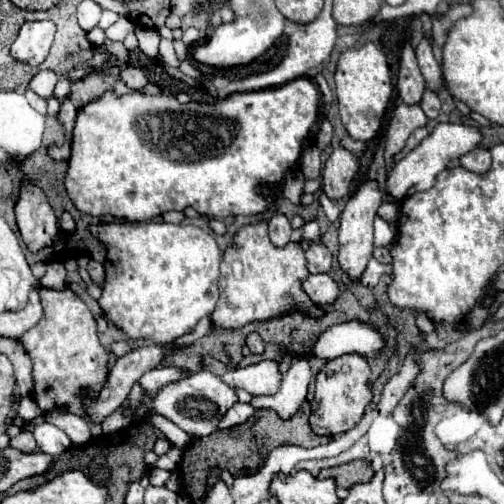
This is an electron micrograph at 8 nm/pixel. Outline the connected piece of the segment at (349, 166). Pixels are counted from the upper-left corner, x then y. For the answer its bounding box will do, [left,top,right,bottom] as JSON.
[322,146,358,200]

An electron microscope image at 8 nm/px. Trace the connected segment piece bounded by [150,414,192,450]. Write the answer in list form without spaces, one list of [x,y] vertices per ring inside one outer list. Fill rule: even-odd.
[[[150,416],[150,422],[158,428],[158,430],[162,430],[164,434],[166,434],[166,438],[176,446],[176,448],[180,448],[180,450],[184,450],[186,446],[188,446],[188,442],[192,440],[182,428],[178,428],[176,424],[172,424],[170,420],[166,420],[166,418],[162,418],[162,416]]]

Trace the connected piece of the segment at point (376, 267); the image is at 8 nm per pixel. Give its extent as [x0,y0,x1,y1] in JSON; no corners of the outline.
[360,258,384,288]

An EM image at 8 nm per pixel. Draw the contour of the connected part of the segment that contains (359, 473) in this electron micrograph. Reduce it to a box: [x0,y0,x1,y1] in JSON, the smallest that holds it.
[318,460,374,488]

